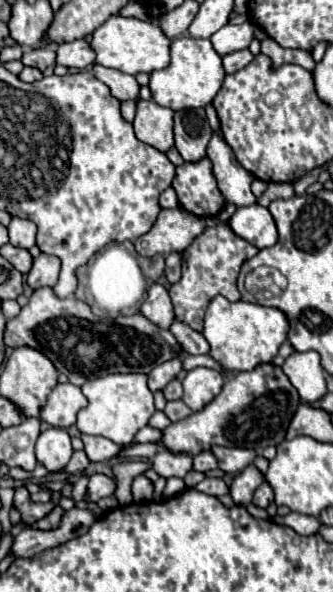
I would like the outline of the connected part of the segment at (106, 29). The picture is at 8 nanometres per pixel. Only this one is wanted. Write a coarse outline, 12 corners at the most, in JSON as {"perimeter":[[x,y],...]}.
{"perimeter":[[111,16],[93,32],[97,64],[125,74],[169,66],[155,22]]}

